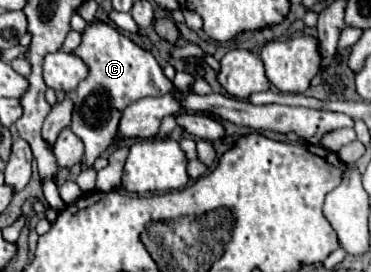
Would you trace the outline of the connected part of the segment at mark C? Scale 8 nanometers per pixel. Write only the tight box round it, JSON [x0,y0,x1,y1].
[70,19,174,192]

